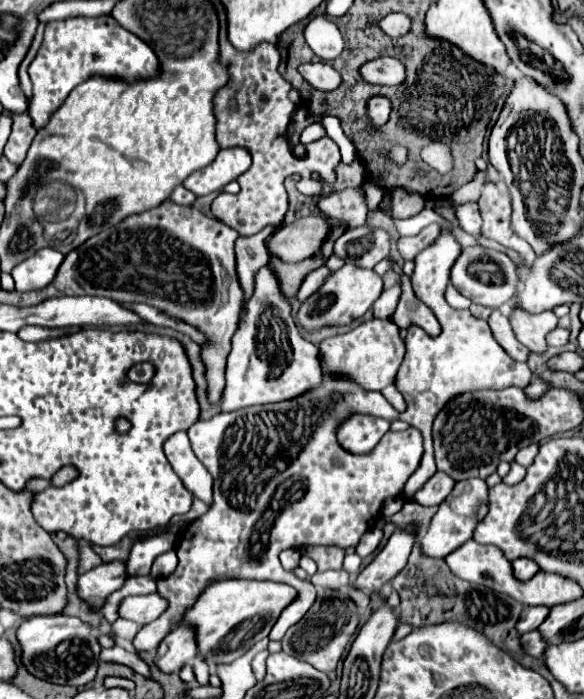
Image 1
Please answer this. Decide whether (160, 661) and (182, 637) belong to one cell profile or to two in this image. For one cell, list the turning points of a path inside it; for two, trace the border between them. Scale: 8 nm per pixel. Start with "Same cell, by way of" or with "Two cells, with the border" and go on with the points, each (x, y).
Same cell, by way of (164, 660)

